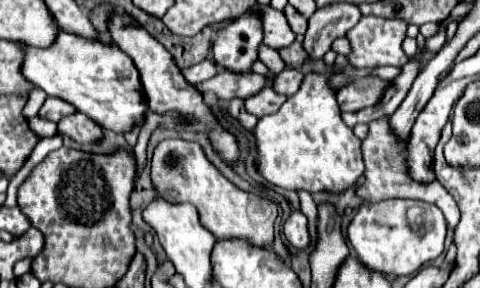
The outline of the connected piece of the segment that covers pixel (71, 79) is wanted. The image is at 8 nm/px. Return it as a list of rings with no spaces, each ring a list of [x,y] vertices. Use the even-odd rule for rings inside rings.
[[[61,31],[51,47],[37,49],[31,45],[21,45],[25,51],[21,73],[35,87],[43,89],[47,95],[63,97],[85,113],[101,127],[115,133],[127,133],[133,123],[143,121],[147,109],[143,87],[139,85],[139,73],[127,53],[117,45],[107,45],[99,39],[79,37],[67,31]]]

